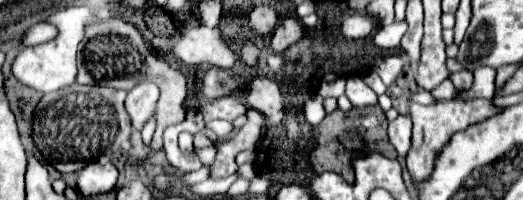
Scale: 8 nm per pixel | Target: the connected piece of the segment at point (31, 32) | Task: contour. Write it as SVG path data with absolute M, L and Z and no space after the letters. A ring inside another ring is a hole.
M33 24L25 30L23 38L21 38L21 48L23 46L35 46L39 42L45 42L45 40L51 40L53 36L57 34L57 30L49 24Z

